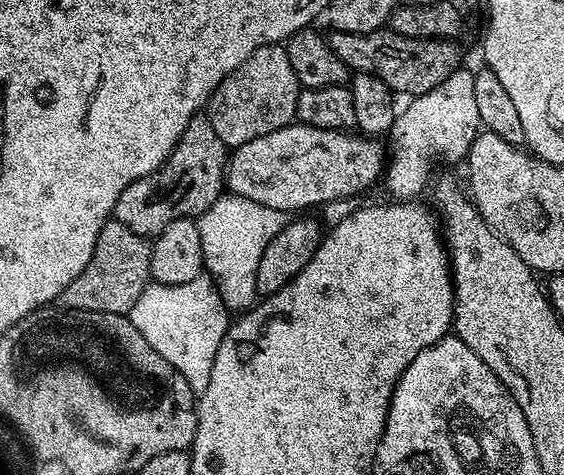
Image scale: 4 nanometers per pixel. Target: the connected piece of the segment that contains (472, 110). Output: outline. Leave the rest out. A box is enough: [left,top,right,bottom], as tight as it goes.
[383,66,483,202]

